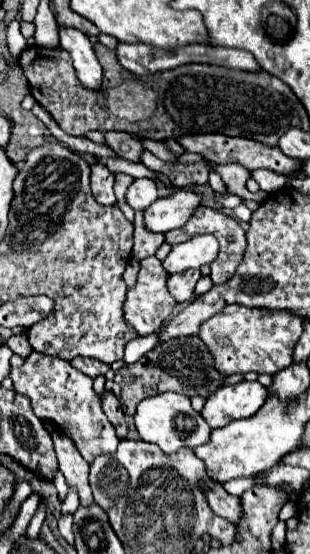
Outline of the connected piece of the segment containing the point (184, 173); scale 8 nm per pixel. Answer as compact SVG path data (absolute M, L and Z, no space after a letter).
M148 150L142 152L140 162L144 166L148 166L150 170L156 170L156 172L166 174L168 180L176 188L194 186L194 184L206 184L208 182L208 168L202 162L196 162L196 164L170 164L170 162L164 162L164 160L156 158Z

